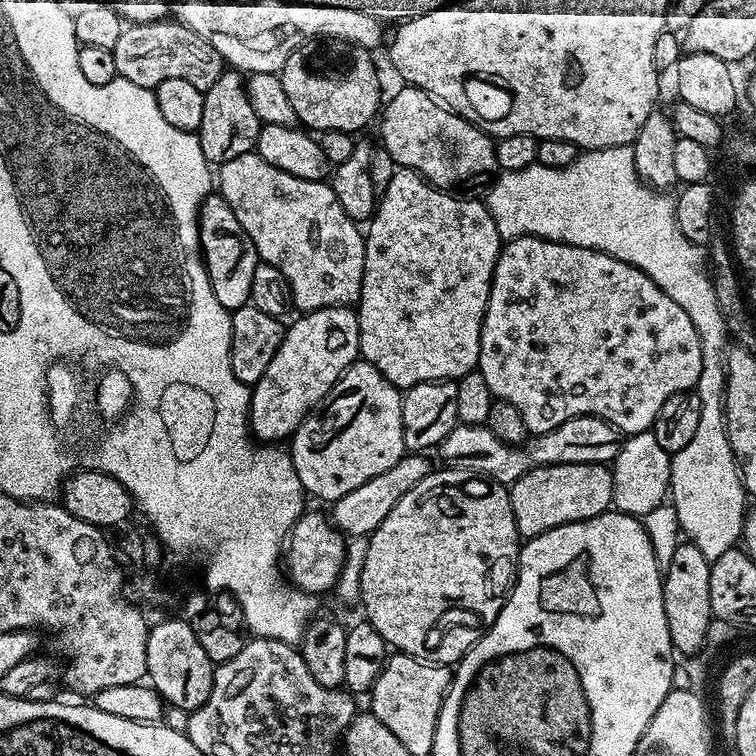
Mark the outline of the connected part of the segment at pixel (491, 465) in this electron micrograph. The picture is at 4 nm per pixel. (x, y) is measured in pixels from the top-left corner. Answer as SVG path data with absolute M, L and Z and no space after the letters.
M575 416L562 426L554 426L554 430L546 430L529 435L528 439L520 444L507 444L495 436L487 426L482 424L457 423L456 429L446 434L444 441L438 445L440 452L440 464L450 468L465 468L471 472L488 477L489 480L497 480L499 484L510 486L522 474L534 470L538 466L554 466L566 462L586 462L587 464L611 465L616 455L619 454L622 443L622 434L610 422L606 422L597 416Z

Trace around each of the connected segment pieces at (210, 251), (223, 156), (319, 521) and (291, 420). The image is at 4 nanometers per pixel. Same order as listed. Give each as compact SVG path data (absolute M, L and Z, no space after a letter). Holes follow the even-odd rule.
M210 194L200 203L200 255L204 257L204 269L210 278L214 298L218 298L224 308L235 310L251 301L250 282L254 282L258 263L256 248L246 230L242 230L242 222L234 218L234 210L230 210L219 194Z
M226 70L210 86L210 90L204 93L202 102L202 122L198 129L202 154L208 159L209 165L219 166L230 162L230 158L238 158L242 154L253 151L256 147L256 139L261 130L261 122L258 114L254 114L254 106L250 106L248 91L244 89L245 77L235 70Z
M305 510L288 531L288 538L282 553L282 564L286 576L295 587L304 592L321 594L331 593L335 589L346 562L347 546L344 533L336 529L335 524L327 515L320 512ZM292 579L292 580L291 580Z
M351 307L319 308L295 318L293 324L287 325L282 346L278 346L278 354L266 366L266 374L250 388L250 432L260 442L287 441L360 356L360 318Z

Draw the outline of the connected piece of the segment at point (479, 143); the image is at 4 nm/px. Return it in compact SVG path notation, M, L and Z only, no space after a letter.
M400 86L392 96L392 101L385 103L380 120L379 143L394 158L400 168L410 168L423 176L429 184L435 184L441 190L456 190L459 184L476 184L479 180L491 181L497 175L496 146L493 137L484 133L483 127L471 124L459 112L444 107L438 100L433 100L422 90L411 86Z

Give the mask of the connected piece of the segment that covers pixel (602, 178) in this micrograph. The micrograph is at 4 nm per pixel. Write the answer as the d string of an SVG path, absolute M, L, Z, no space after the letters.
M626 144L581 151L575 162L564 168L551 168L535 163L524 170L500 172L491 181L490 187L492 189L486 197L488 213L490 218L494 218L494 226L501 241L513 240L515 236L541 236L544 240L557 240L563 244L605 252L645 272L665 294L678 302L678 306L682 306L682 310L686 310L686 314L690 314L690 322L694 322L694 330L698 330L704 367L694 389L700 399L698 431L694 433L694 438L690 438L687 446L671 453L668 486L672 506L668 505L668 502L661 503L643 516L642 523L662 570L668 568L670 556L680 543L680 528L688 535L685 537L690 543L702 554L706 554L709 562L721 558L722 554L726 554L726 550L741 543L746 515L744 479L740 477L736 455L732 452L728 431L724 425L724 387L728 385L726 353L730 347L730 333L722 310L718 310L718 298L714 294L705 249L701 245L692 244L690 238L686 238L686 234L678 230L675 199L648 187L641 180L634 166L634 154Z

